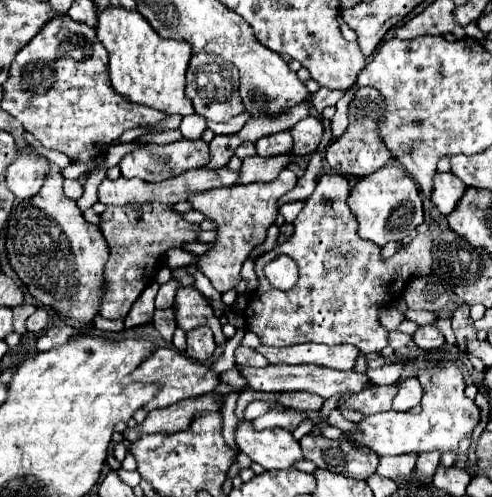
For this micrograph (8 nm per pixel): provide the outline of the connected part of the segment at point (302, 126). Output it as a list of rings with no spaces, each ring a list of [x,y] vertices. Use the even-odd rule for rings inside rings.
[[[306,117],[302,119],[302,123],[296,123],[290,129],[290,133],[294,137],[294,155],[306,157],[306,155],[312,155],[314,149],[318,147],[324,135],[324,125],[316,117]]]

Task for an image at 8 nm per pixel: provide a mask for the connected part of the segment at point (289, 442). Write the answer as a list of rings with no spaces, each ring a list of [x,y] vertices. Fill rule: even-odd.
[[[244,421],[236,427],[236,445],[266,471],[292,469],[296,463],[304,461],[298,441],[284,429],[254,431],[250,421]]]

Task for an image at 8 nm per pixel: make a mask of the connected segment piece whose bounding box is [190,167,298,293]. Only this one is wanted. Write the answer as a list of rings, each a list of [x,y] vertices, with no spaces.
[[[286,167],[278,175],[278,179],[274,179],[270,183],[230,185],[230,187],[222,187],[222,189],[214,189],[214,191],[190,197],[190,203],[194,209],[202,211],[206,217],[210,217],[212,221],[218,223],[218,231],[216,231],[218,237],[214,241],[214,247],[206,255],[200,255],[200,259],[196,263],[200,267],[200,271],[210,279],[210,283],[214,285],[216,291],[226,293],[228,289],[236,287],[236,283],[240,281],[240,267],[246,261],[250,249],[264,241],[268,227],[274,223],[274,219],[278,215],[276,201],[284,193],[288,193],[296,185],[296,181],[298,181],[296,173]]]

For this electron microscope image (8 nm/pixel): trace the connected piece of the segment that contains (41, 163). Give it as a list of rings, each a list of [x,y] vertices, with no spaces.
[[[18,139],[16,141],[18,145],[18,151],[20,151],[20,157],[16,159],[16,163],[12,163],[6,171],[6,185],[8,189],[14,193],[16,199],[24,201],[24,199],[30,199],[34,197],[40,187],[42,187],[42,181],[46,177],[46,171],[48,171],[48,163],[44,157],[36,157],[36,155],[28,155],[24,151],[24,139]]]

